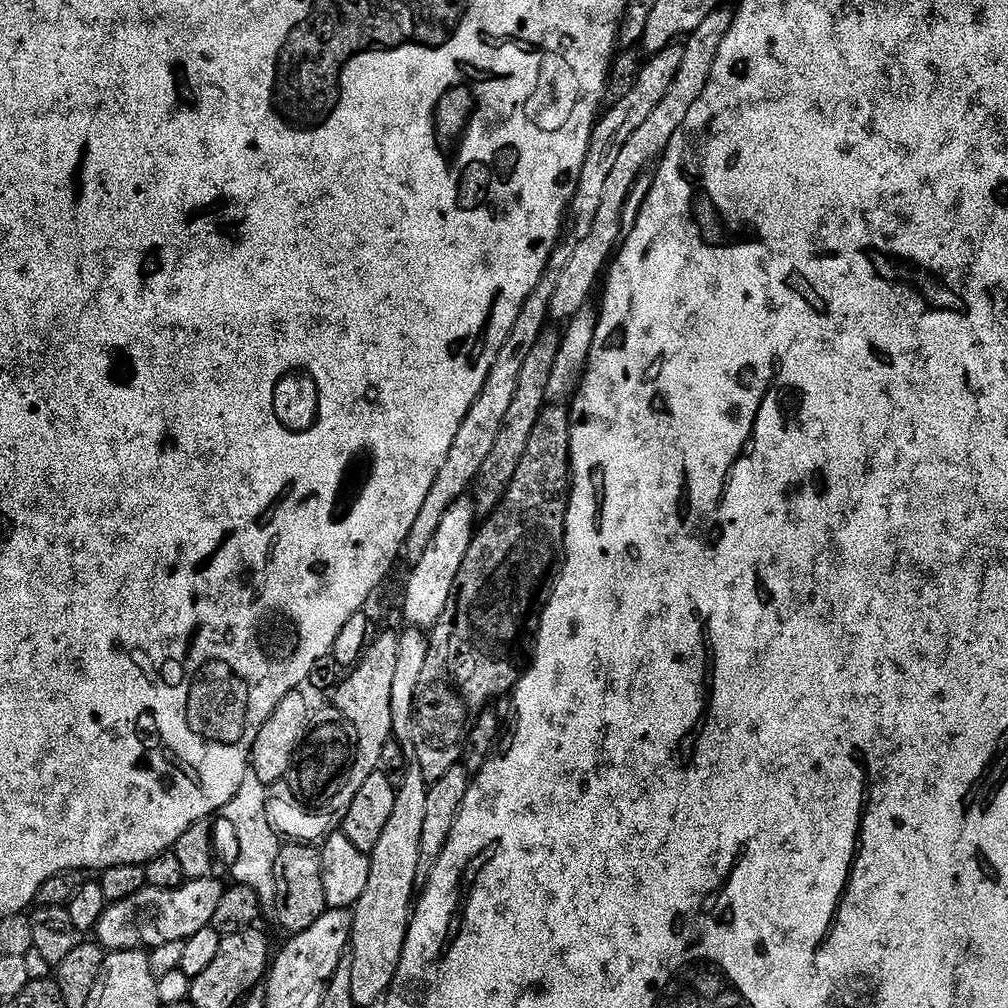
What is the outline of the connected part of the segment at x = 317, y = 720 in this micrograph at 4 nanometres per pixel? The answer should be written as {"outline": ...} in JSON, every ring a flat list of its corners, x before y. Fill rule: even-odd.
{"outline":[[328,706,313,715,308,722,308,731,303,744,296,751,292,769,286,777,286,784,292,788,297,799,304,806,327,806,342,790,354,758,358,754,358,730,335,707]]}

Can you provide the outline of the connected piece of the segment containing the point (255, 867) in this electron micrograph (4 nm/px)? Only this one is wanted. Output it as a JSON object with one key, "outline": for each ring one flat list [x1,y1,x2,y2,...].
{"outline":[[250,774,242,786,238,786,238,794,234,794,234,798,230,798,228,805,222,809,222,817,236,835,236,861,232,864,231,879,237,884,250,886,264,906,276,903,274,862,278,862,282,847,282,837,267,816,268,789,269,785,258,782,258,778]]}

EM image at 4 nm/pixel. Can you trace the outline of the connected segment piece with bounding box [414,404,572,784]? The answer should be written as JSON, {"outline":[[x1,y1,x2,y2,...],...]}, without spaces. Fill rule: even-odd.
{"outline":[[548,404,538,418,538,426,534,426,534,434,530,434,530,443,526,454,522,454,522,466,518,466,514,482,510,482,499,506,477,527,470,550,466,550,462,570,458,570,458,578,454,578,450,602,446,602,442,618,430,629,414,715,414,760,428,784,438,782,446,770,461,763,462,745,474,722,491,705,488,704,491,700,507,692,509,695,515,689,533,655,544,607,550,602,550,594,560,577,560,567,564,565,564,531,572,471,569,430,569,409,563,404]]}

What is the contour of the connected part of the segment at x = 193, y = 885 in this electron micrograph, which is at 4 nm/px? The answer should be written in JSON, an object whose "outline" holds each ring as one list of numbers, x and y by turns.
{"outline":[[202,878,201,880,185,880,177,888,149,888,138,890,138,894,130,894,130,898,122,898,122,902,108,904,102,918,94,929,95,939,101,948,108,952,135,952,151,950,158,946,166,946,166,942,184,942,189,940,198,930,209,927,214,918,214,910,218,902,222,902,226,884,219,878]]}

